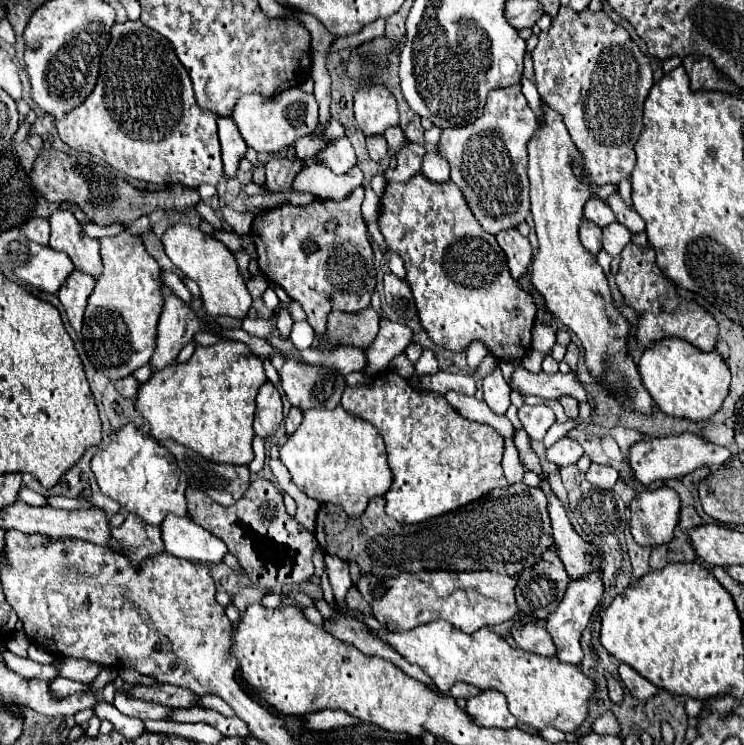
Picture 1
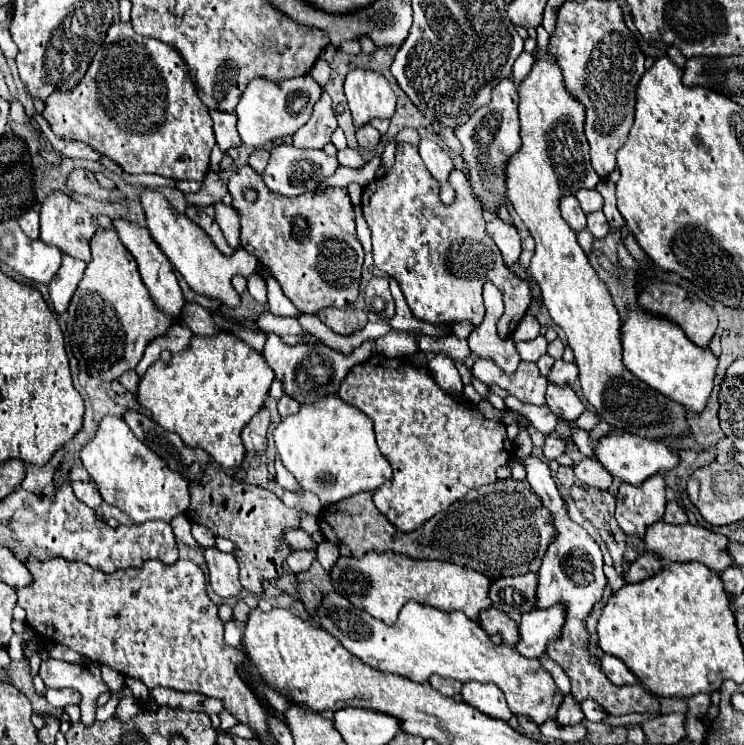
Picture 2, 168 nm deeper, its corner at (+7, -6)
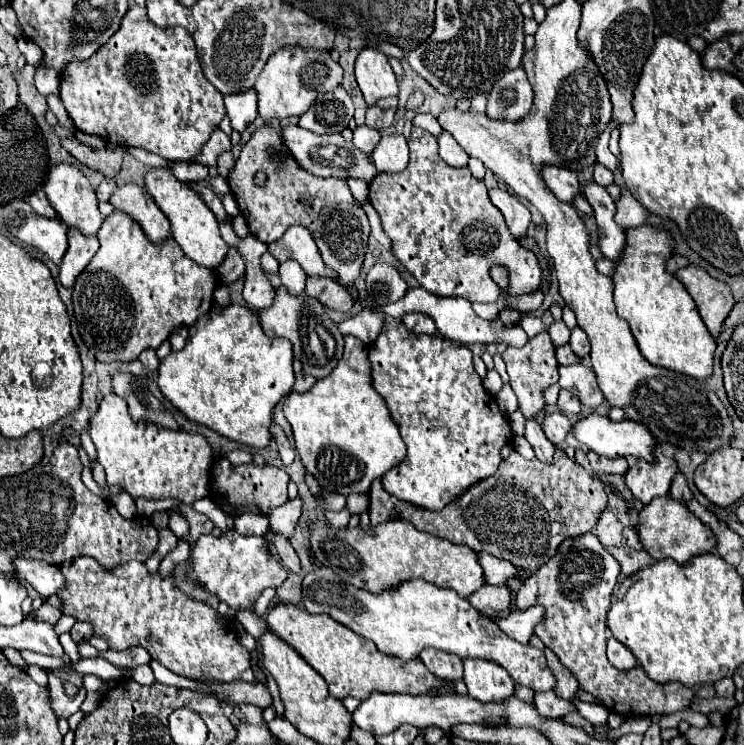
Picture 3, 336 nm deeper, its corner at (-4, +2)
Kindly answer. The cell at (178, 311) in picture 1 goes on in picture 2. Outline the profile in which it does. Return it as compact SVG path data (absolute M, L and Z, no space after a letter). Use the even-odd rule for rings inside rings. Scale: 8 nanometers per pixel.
M118 217L118 219L112 219L112 225L114 225L114 229L116 229L120 241L122 241L122 243L126 245L126 249L134 255L134 259L136 259L136 263L138 263L138 271L140 271L140 275L142 275L142 281L144 281L144 285L148 287L148 291L150 291L154 303L156 303L164 313L170 313L170 315L178 317L186 301L184 301L184 297L182 297L182 291L180 291L178 279L176 279L174 271L172 271L172 265L168 263L168 257L166 257L166 255L160 251L160 247L152 241L152 235L150 235L144 227L140 227L138 223L132 223L132 221L128 221L128 219L120 219L120 217Z

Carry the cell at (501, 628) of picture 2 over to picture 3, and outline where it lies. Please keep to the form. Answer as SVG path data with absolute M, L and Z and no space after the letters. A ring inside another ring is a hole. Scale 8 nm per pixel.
M483 587L471 595L469 603L483 615L493 617L495 613L505 613L511 609L511 593L507 587Z

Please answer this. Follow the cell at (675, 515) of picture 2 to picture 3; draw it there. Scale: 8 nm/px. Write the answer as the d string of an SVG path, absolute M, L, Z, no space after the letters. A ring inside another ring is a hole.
M677 473L675 475L675 479L673 479L673 483L671 483L671 497L675 499L675 501L679 501L679 503L689 503L691 499L693 499L693 493L689 491L689 487L687 487L687 481L685 481L685 477L681 475L681 473Z

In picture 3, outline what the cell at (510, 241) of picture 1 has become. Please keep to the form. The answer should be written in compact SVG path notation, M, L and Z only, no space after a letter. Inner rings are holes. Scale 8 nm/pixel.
M497 187L489 191L489 197L491 197L491 203L503 213L511 235L515 235L515 239L523 239L531 225L529 209L515 195L511 195L509 191L501 191Z

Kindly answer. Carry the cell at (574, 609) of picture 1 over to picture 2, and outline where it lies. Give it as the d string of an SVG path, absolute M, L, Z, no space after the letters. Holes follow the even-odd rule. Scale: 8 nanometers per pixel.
M554 605L550 609L536 609L536 611L530 611L530 613L524 613L522 619L520 619L520 639L516 641L516 651L524 657L540 657L546 653L546 645L548 641L556 639L560 635L560 627L564 625L564 607L560 605Z

